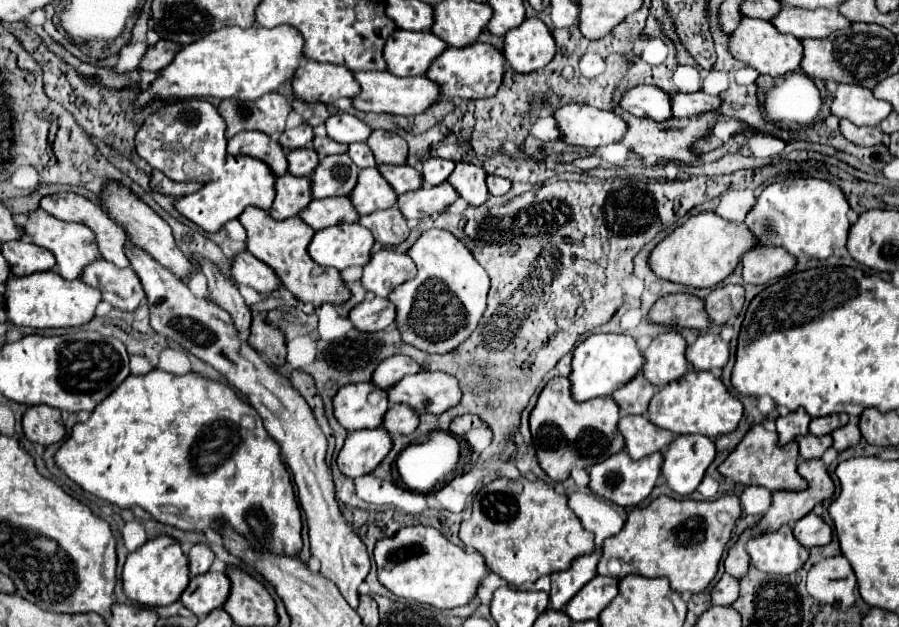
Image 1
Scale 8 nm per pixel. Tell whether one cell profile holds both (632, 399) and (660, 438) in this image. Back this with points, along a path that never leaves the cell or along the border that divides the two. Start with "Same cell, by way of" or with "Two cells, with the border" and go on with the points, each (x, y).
Two cells, with the border (621, 417), (627, 416), (628, 414), (646, 414)

